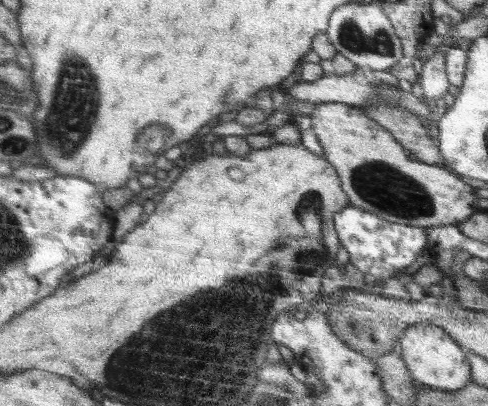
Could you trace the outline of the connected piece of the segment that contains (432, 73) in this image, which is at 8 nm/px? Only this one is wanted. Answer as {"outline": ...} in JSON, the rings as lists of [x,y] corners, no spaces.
{"outline":[[[435,52],[429,56],[429,61],[425,62],[421,68],[421,82],[423,96],[427,103],[441,106],[444,96],[449,92],[450,83],[445,73],[445,54]]]}

